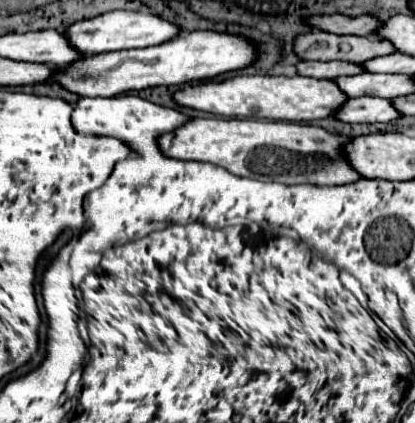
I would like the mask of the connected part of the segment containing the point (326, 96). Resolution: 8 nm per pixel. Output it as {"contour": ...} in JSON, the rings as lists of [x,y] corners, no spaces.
{"contour":[[[239,75],[223,83],[201,83],[197,87],[185,87],[175,93],[175,101],[199,111],[209,111],[225,117],[251,117],[251,119],[275,119],[275,121],[313,121],[333,117],[349,97],[339,91],[331,79],[313,77],[271,77],[271,75]]]}

